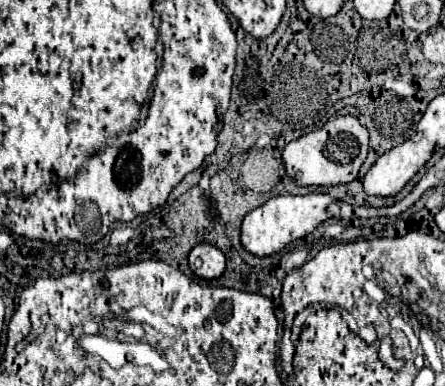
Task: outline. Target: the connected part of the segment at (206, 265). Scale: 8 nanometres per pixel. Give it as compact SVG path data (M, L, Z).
M198 244L196 248L192 248L188 264L190 264L190 270L198 278L216 280L216 278L220 278L224 274L226 258L216 246L212 246L212 244Z

